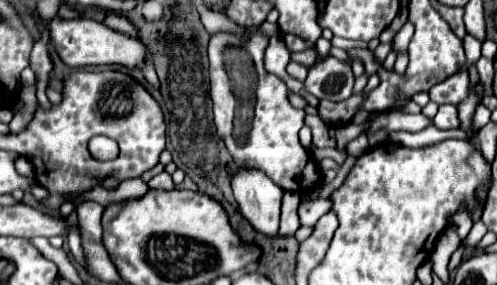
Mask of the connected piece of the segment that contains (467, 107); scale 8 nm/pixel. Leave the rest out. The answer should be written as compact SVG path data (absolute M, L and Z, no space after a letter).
M470 93L470 97L468 97L464 103L458 105L458 113L460 113L460 121L462 121L460 127L462 127L464 131L472 131L472 129L470 129L470 121L472 121L472 113L474 113L476 107L478 107L478 97L472 95L472 93Z

